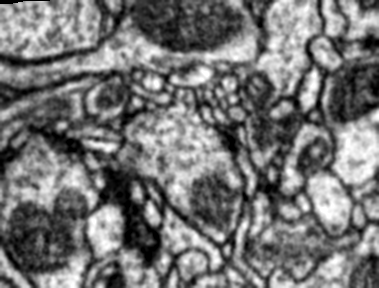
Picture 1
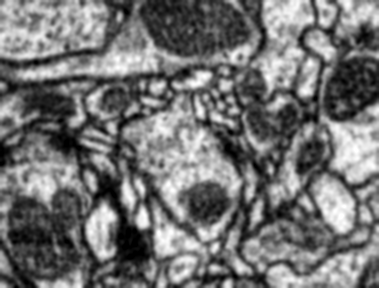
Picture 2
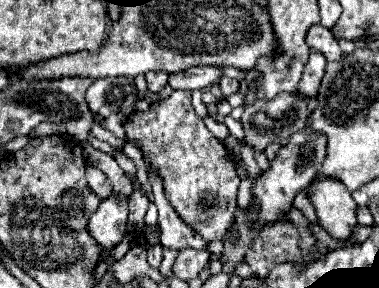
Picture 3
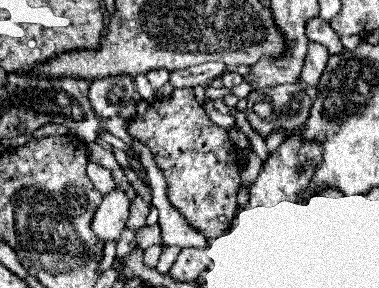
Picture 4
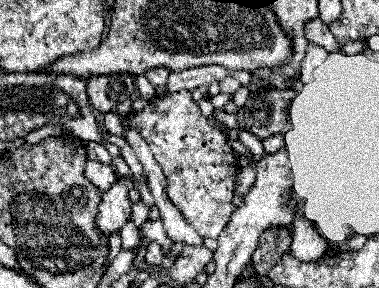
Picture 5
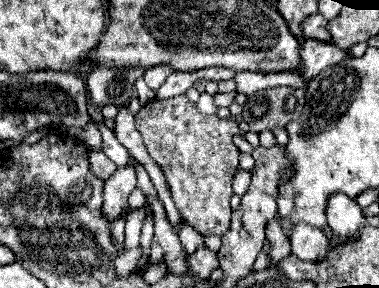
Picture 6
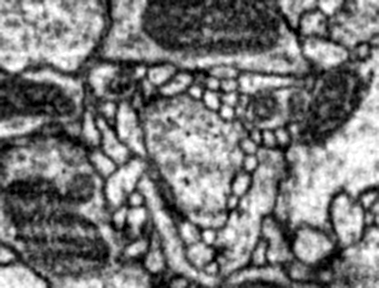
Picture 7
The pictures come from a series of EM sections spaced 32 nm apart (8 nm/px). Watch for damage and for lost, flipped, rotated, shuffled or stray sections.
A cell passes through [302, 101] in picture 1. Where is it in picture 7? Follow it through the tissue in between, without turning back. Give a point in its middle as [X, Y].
[322, 54]

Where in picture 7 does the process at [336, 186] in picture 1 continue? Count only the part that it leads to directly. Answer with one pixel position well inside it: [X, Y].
[348, 219]

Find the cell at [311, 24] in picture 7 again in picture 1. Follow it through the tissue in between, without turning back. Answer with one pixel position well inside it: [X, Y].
[325, 56]

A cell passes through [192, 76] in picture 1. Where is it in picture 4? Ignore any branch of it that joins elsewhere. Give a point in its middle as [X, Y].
[205, 73]

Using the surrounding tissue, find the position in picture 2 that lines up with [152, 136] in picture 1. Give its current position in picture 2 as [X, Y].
[145, 140]

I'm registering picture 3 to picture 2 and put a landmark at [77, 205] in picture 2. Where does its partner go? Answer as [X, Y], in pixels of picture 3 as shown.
[81, 205]

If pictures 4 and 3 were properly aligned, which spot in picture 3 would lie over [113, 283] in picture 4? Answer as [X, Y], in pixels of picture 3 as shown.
[115, 281]

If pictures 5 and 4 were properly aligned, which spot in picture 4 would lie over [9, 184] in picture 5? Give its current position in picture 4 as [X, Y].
[11, 175]

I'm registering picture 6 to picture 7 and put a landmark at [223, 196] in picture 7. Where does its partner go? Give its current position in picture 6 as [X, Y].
[224, 195]

